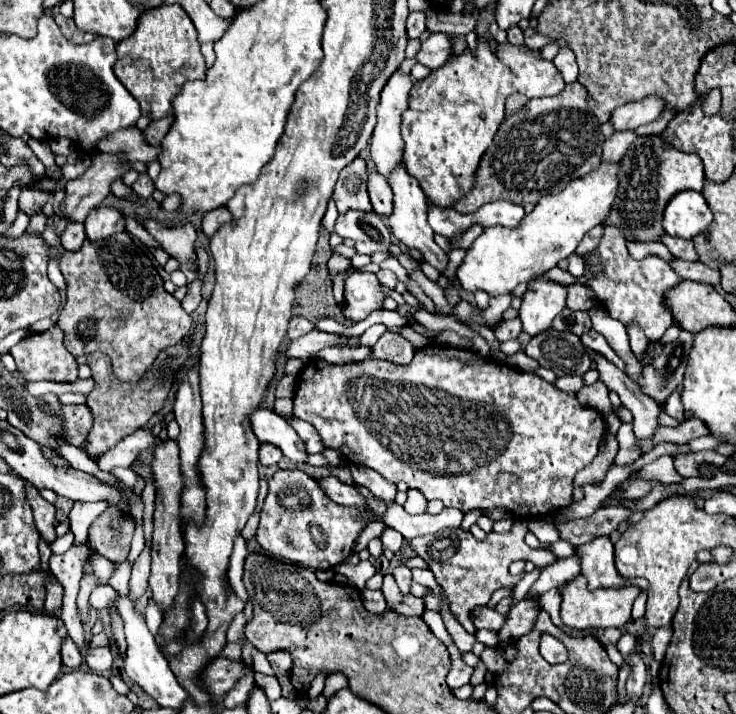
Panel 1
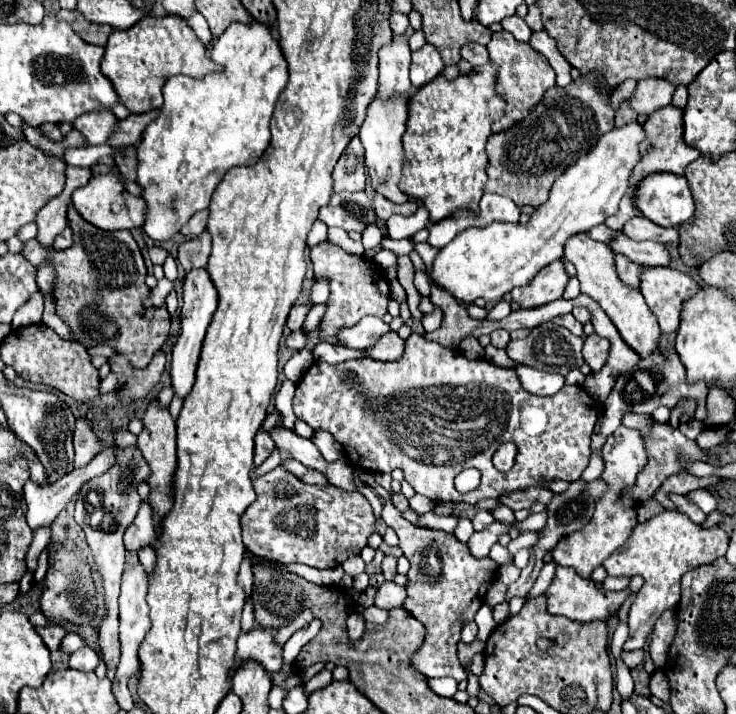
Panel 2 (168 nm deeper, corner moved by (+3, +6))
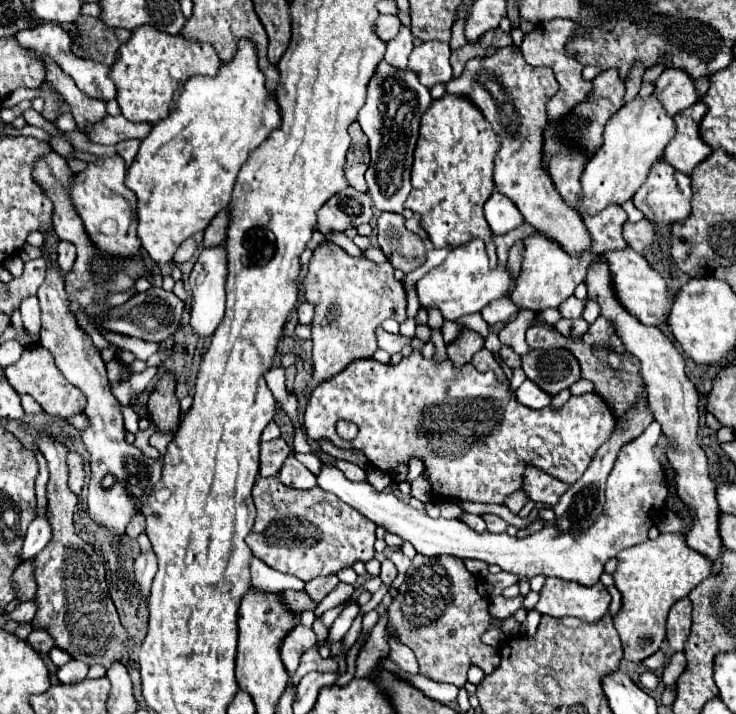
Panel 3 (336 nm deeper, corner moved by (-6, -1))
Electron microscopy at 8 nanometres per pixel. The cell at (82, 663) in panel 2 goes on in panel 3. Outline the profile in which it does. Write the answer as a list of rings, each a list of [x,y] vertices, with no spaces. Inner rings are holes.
[[[68,661],[66,665],[62,665],[56,671],[60,683],[78,683],[78,681],[84,681],[86,673],[88,673],[88,665],[80,663],[80,661]]]

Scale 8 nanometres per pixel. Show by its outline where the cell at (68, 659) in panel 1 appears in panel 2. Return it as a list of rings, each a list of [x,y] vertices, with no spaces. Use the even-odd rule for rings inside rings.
[[[39,626],[37,628],[37,632],[41,634],[41,638],[43,638],[43,642],[45,642],[45,646],[53,652],[53,650],[57,650],[59,646],[61,646],[61,640],[63,640],[63,636],[67,634],[61,626]]]

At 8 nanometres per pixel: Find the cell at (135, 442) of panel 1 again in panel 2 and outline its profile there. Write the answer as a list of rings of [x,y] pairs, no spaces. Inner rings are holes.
[[[115,444],[107,446],[103,452],[99,452],[85,468],[75,468],[71,470],[67,476],[63,476],[61,480],[57,480],[55,484],[49,486],[37,486],[31,480],[25,484],[25,502],[27,502],[27,522],[33,530],[37,530],[37,526],[51,526],[51,522],[59,516],[59,512],[67,506],[67,502],[81,490],[81,486],[85,484],[85,480],[91,480],[93,476],[101,476],[101,472],[107,472],[113,466],[113,456],[117,456],[117,448]]]

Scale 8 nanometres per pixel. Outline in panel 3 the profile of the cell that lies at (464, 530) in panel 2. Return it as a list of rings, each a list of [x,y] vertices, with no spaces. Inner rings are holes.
[[[654,421],[646,427],[646,431],[638,439],[622,445],[622,451],[618,453],[618,459],[606,479],[604,511],[590,529],[578,533],[558,531],[554,525],[544,525],[538,533],[526,539],[494,535],[490,531],[476,533],[474,529],[470,529],[466,523],[458,519],[444,519],[444,517],[432,519],[426,513],[396,499],[394,493],[376,491],[370,483],[348,481],[342,475],[342,471],[326,463],[322,463],[322,471],[318,475],[318,487],[334,493],[338,499],[358,509],[378,527],[384,527],[388,533],[398,535],[404,541],[410,541],[414,549],[426,557],[454,555],[464,561],[478,559],[488,565],[498,565],[502,571],[514,573],[520,579],[544,575],[544,577],[560,577],[566,581],[576,581],[580,585],[594,585],[604,573],[604,563],[608,559],[648,539],[648,531],[656,521],[656,509],[664,509],[666,505],[668,491],[662,485],[664,483],[662,467],[658,467],[660,463],[652,451],[658,437],[660,437],[660,427]]]

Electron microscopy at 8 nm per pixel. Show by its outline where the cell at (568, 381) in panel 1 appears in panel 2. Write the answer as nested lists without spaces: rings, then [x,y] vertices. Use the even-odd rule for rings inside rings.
[[[517,366],[517,376],[523,384],[523,388],[531,394],[539,394],[539,396],[551,396],[557,390],[561,390],[561,386],[565,386],[565,376],[561,374],[551,374],[551,372],[541,372],[529,366]]]

